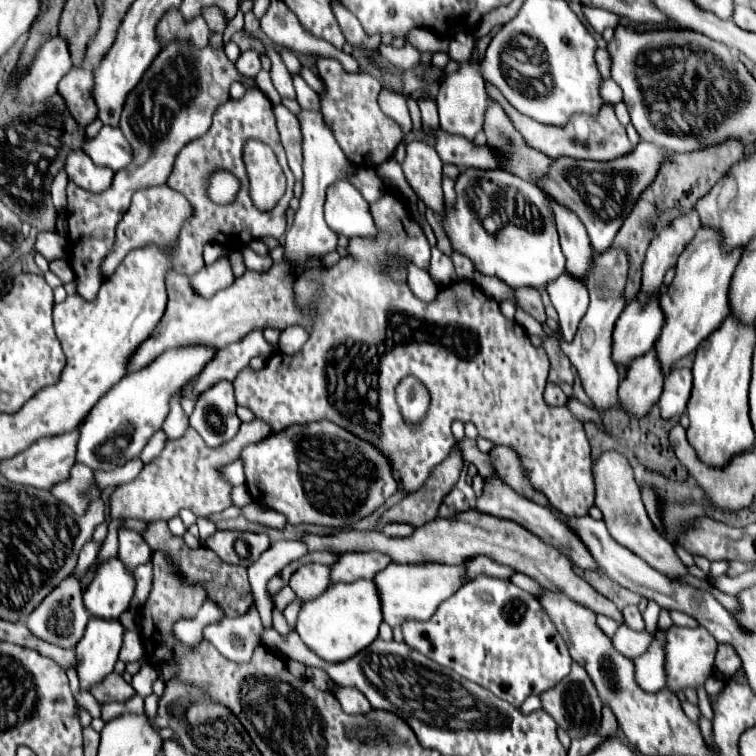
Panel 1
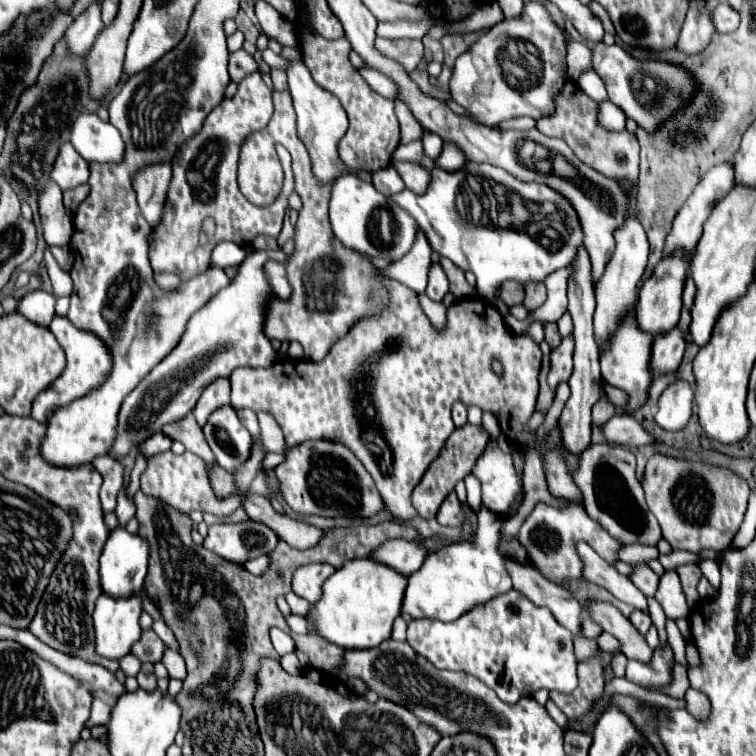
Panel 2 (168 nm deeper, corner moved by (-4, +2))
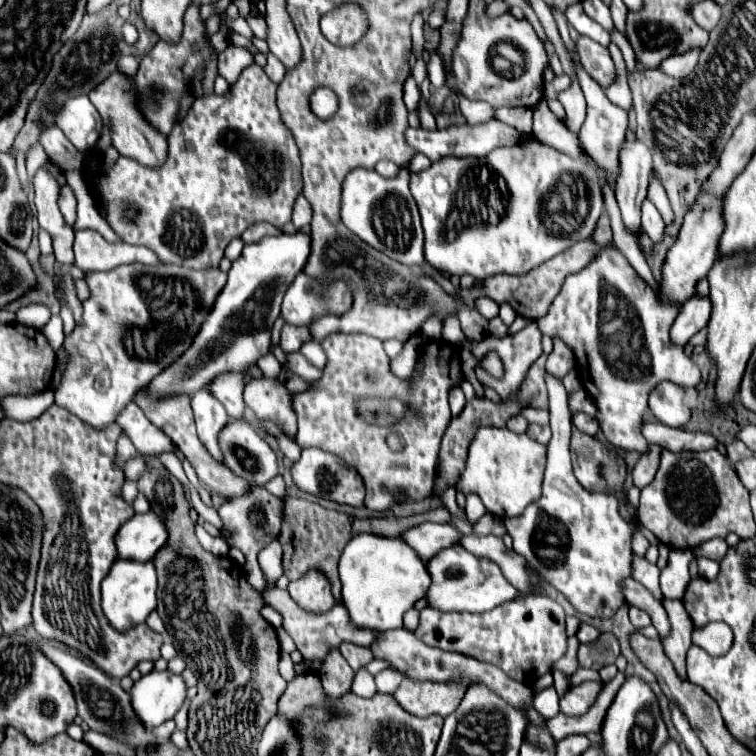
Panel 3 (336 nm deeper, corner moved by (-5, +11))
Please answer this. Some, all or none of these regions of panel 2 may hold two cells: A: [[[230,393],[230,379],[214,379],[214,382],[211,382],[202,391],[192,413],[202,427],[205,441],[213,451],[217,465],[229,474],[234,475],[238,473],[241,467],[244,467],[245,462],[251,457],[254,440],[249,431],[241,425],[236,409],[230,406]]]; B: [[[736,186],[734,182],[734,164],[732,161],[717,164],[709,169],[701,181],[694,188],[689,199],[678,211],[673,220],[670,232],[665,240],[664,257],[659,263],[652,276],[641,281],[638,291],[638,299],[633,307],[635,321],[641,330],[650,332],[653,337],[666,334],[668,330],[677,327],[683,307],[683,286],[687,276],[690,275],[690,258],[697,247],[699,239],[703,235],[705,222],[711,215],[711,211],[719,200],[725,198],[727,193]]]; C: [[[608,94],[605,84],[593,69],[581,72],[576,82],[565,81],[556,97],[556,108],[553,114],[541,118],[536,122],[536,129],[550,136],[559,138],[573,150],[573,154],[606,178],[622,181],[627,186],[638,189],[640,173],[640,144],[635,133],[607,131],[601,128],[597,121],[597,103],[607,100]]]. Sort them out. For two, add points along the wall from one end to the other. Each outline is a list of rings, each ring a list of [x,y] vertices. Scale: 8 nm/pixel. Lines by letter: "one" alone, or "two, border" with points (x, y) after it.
A: two, border (229, 405), (225, 404), (216, 409), (208, 417), (203, 427)
B: two, border (691, 253), (677, 250), (664, 257)
C: two, border (576, 82), (581, 89), (597, 102)

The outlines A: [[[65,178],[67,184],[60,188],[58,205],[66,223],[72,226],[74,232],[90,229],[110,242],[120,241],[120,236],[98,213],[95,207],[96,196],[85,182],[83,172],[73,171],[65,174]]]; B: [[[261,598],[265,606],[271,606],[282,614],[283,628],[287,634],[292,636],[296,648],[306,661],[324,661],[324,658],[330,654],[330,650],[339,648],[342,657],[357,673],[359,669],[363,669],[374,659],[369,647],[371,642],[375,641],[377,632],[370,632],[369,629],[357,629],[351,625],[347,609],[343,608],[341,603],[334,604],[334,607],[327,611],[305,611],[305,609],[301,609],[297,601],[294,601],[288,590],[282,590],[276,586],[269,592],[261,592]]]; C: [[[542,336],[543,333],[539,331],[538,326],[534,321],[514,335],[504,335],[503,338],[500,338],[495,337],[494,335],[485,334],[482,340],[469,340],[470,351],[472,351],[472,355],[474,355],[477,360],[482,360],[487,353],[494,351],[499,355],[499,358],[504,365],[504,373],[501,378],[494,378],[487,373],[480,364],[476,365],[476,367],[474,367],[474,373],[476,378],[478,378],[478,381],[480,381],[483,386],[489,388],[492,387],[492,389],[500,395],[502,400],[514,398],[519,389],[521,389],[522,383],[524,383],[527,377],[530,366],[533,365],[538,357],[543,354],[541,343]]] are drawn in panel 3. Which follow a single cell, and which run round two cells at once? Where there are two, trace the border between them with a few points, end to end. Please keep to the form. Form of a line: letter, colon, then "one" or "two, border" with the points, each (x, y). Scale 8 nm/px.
A: two, border (66, 184), (71, 187), (76, 199), (76, 215), (72, 225)
B: two, border (339, 647), (344, 641), (351, 641), (368, 648)
C: one

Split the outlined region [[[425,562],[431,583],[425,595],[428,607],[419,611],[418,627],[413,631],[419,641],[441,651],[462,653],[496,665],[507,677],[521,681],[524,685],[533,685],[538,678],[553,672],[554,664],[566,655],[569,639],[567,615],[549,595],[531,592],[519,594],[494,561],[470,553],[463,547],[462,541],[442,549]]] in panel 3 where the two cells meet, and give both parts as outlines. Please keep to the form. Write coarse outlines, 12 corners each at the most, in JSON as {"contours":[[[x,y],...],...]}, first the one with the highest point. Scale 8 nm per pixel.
{"contours":[[[462,541],[425,562],[425,600],[485,613],[519,595],[494,561]],[[519,594],[424,607],[414,636],[533,685],[568,650],[564,609]]]}

